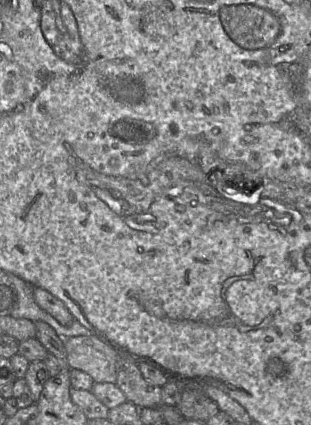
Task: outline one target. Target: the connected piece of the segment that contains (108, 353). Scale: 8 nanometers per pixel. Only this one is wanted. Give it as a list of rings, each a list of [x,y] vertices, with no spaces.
[[[95,335],[65,338],[71,369],[89,374],[95,383],[116,383],[120,354]]]

